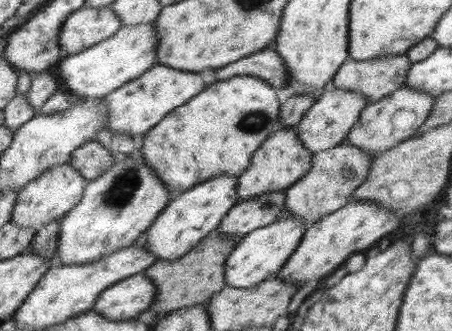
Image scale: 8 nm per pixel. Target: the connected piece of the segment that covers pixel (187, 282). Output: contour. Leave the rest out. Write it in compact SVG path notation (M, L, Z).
M218 229L210 231L193 249L173 261L155 260L144 275L154 283L156 296L148 311L159 315L192 305L207 304L210 298L225 286L225 262L227 256L237 245L236 237L221 233Z

